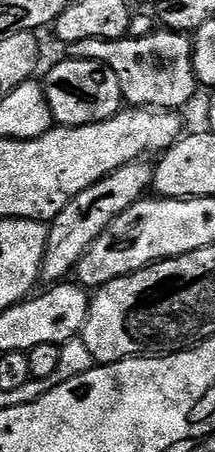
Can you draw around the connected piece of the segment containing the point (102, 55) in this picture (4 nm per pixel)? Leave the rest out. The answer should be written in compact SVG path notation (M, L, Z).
M160 28L157 31L157 34L144 34L141 38L129 36L118 40L74 42L71 43L70 54L74 58L85 58L109 66L118 76L124 102L129 107L176 112L187 107L198 91L192 59L192 38L175 30Z

